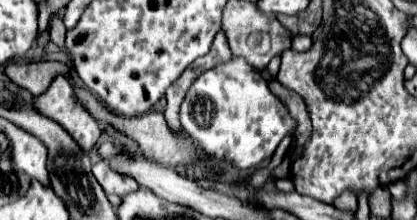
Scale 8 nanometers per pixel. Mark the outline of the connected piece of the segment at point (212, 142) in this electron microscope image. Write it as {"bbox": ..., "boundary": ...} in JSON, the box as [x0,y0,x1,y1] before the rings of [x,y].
{"bbox":[180,57,296,171],"boundary":[[[232,57],[230,61],[208,69],[192,83],[192,87],[188,89],[188,93],[180,105],[180,123],[182,123],[182,129],[194,141],[198,141],[200,147],[206,149],[206,153],[210,157],[228,161],[240,171],[256,169],[262,161],[270,159],[274,149],[278,147],[278,143],[284,137],[292,135],[296,129],[296,121],[290,117],[286,105],[268,89],[266,79],[262,79],[262,75],[240,57]]]}

